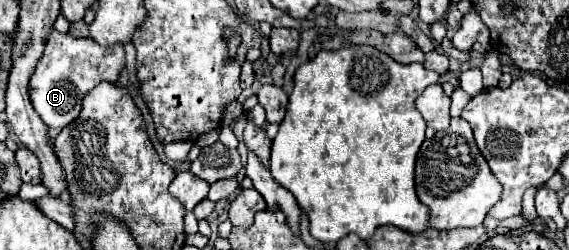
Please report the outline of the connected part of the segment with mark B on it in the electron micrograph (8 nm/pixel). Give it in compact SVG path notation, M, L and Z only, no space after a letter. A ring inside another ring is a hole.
M54 32L46 42L46 50L38 60L34 76L30 76L28 92L32 106L42 118L42 122L50 128L50 132L60 132L80 114L80 104L86 92L90 92L96 84L104 80L116 82L122 68L124 68L122 46L104 48L90 38L84 40L84 38L72 38L70 34Z

